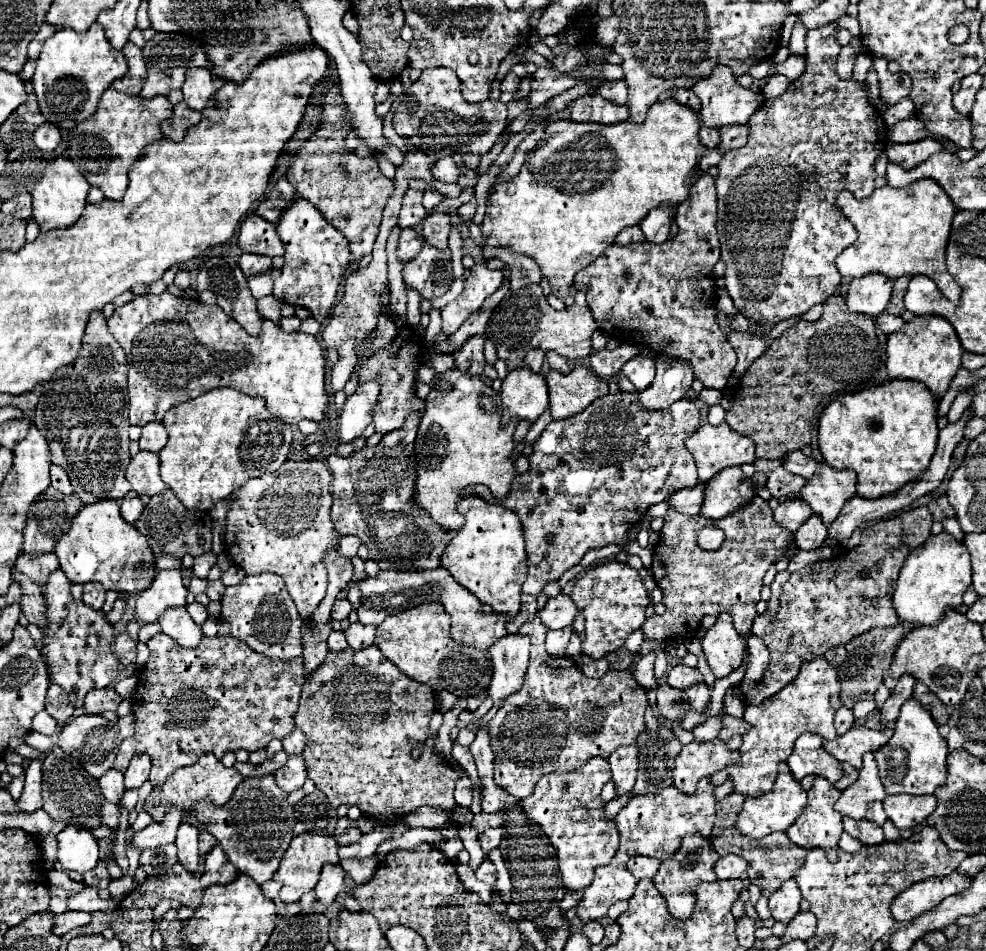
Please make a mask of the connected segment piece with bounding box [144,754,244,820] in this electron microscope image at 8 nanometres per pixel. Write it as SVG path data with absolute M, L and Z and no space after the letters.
M206 754L196 764L186 766L186 768L178 768L164 782L162 788L154 788L152 794L150 794L150 798L146 800L146 806L144 808L152 814L154 820L162 820L172 810L172 806L174 808L180 808L180 810L192 810L204 798L210 798L214 806L224 806L232 798L234 790L238 788L238 784L242 780L244 778L242 778L242 774L236 768L226 768L214 754Z

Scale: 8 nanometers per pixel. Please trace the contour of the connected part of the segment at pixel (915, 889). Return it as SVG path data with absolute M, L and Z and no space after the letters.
M952 872L950 876L942 876L942 878L920 880L912 884L912 888L906 888L894 898L890 912L896 922L910 924L914 918L922 916L924 912L934 910L944 898L952 894L960 894L968 886L970 886L970 878L960 876L958 872Z

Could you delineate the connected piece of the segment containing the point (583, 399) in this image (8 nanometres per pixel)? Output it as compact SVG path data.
M576 366L570 370L570 374L550 370L546 384L554 420L570 418L590 406L596 398L608 394L606 380L592 374L592 370L586 366Z

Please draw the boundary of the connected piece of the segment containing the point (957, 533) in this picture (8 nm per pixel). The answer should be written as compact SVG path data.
M946 518L944 520L944 532L952 534L956 540L962 540L964 538L964 532L962 532L962 528L960 528L960 524L958 524L956 518Z

